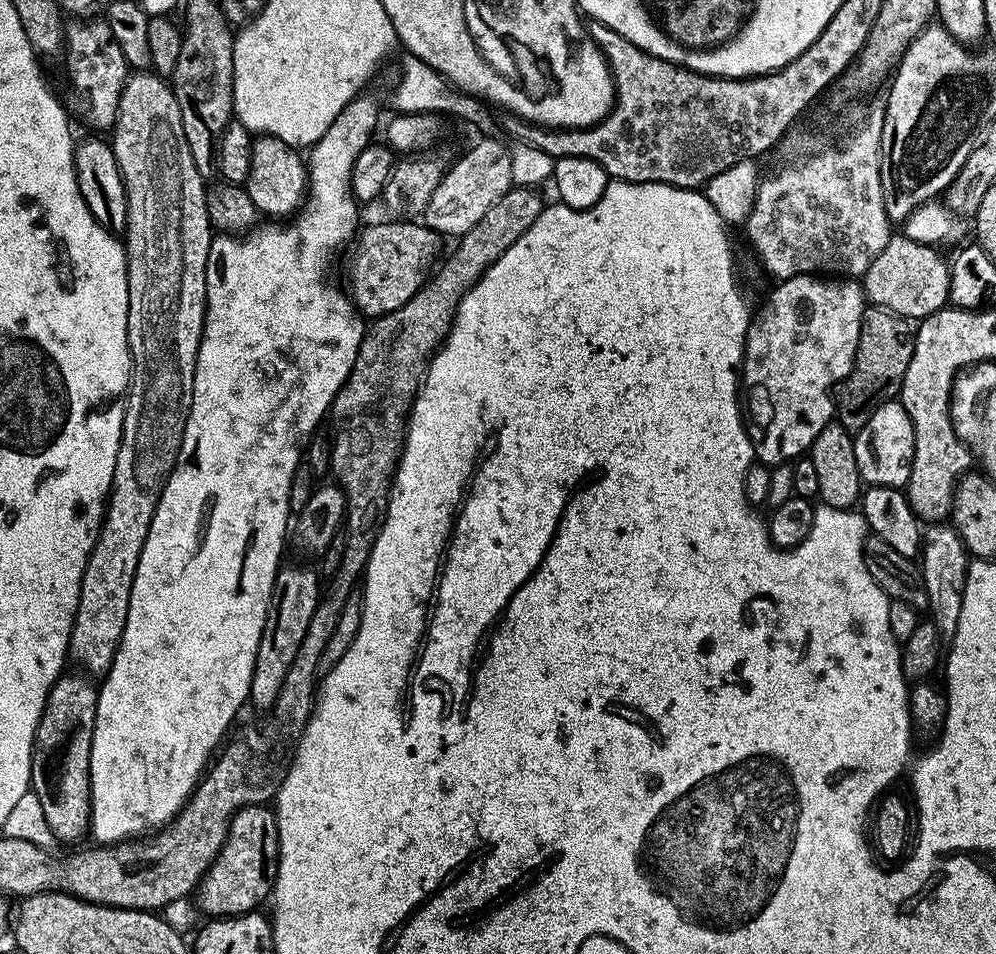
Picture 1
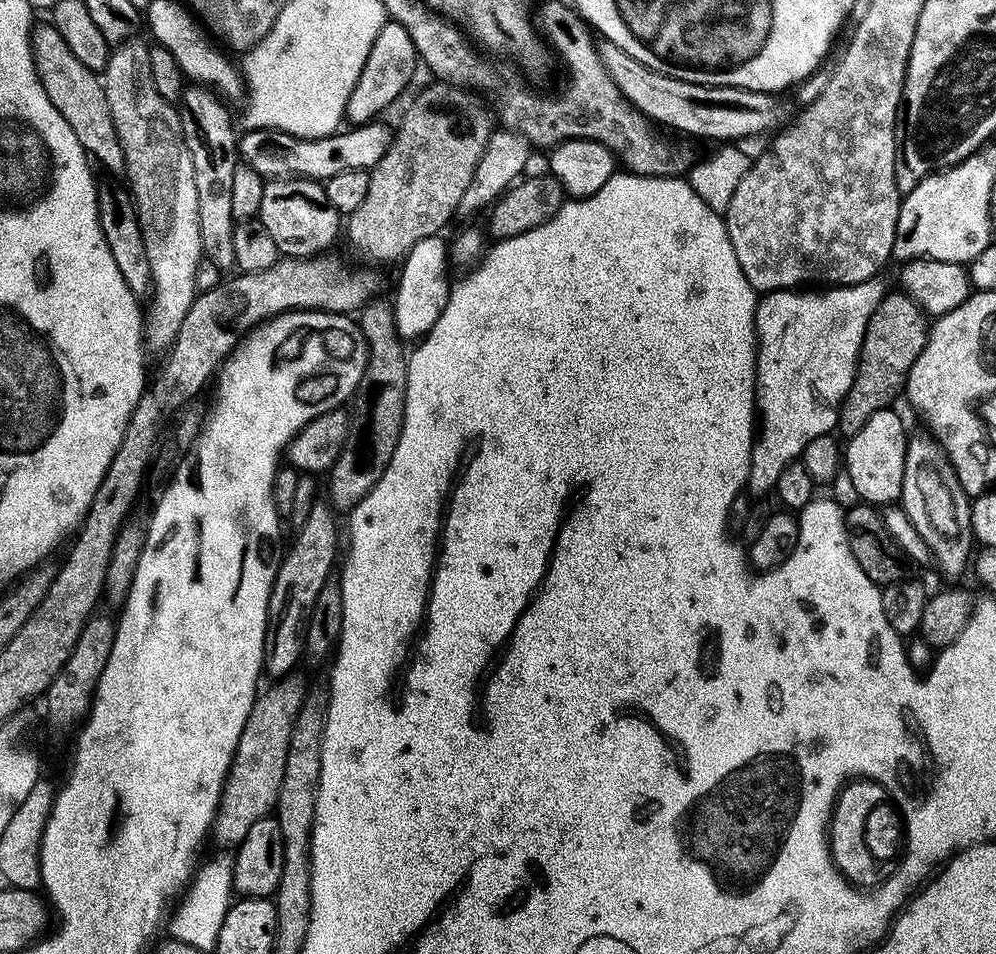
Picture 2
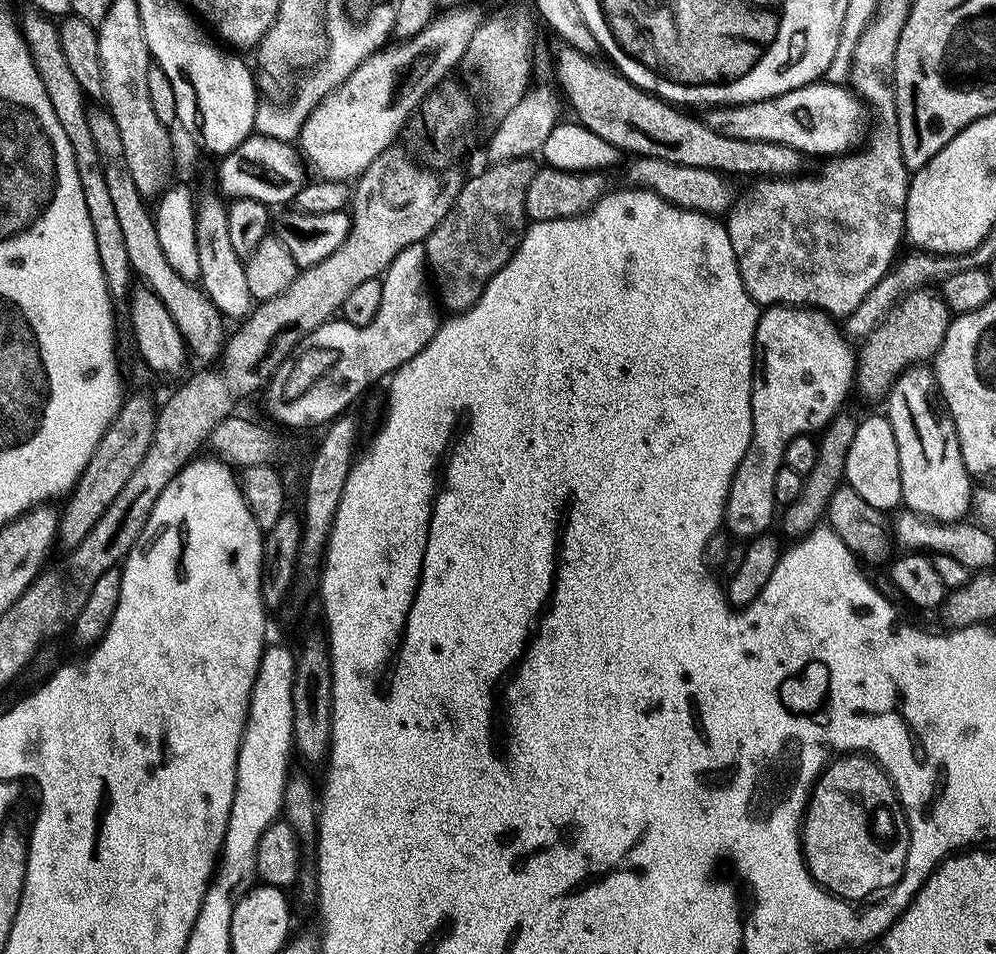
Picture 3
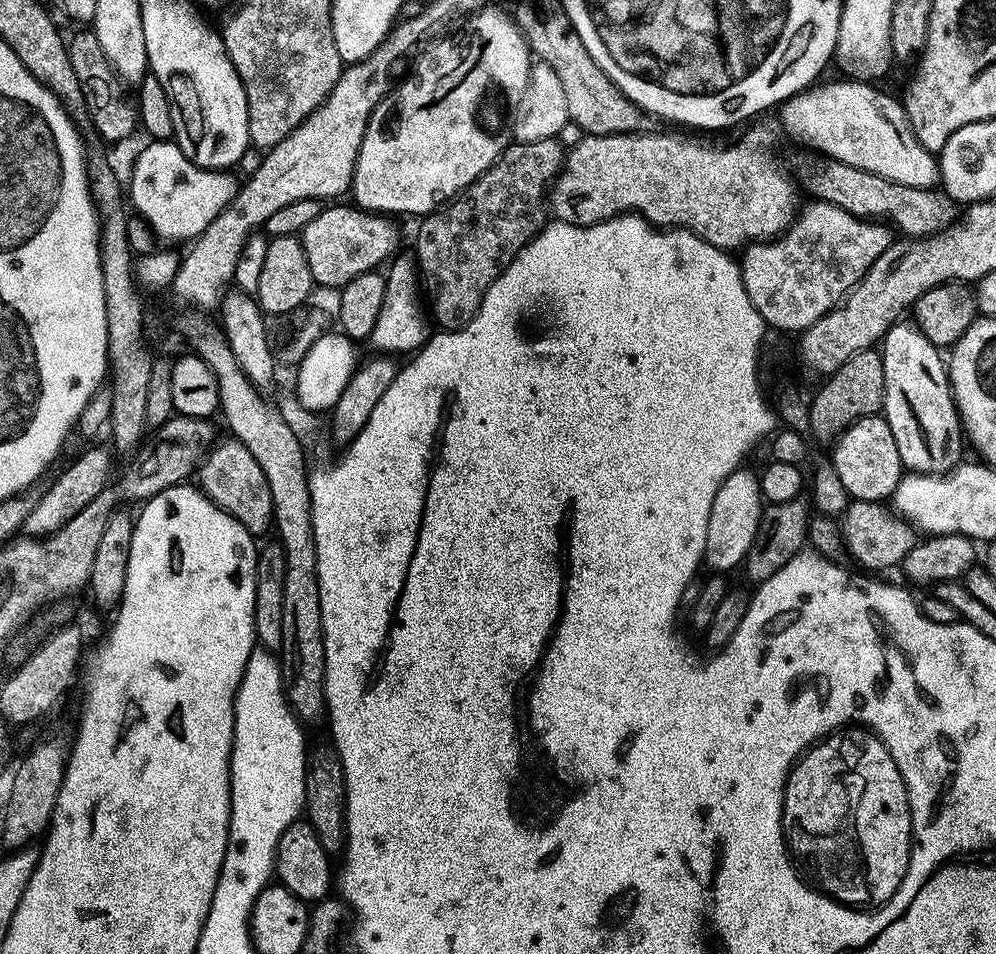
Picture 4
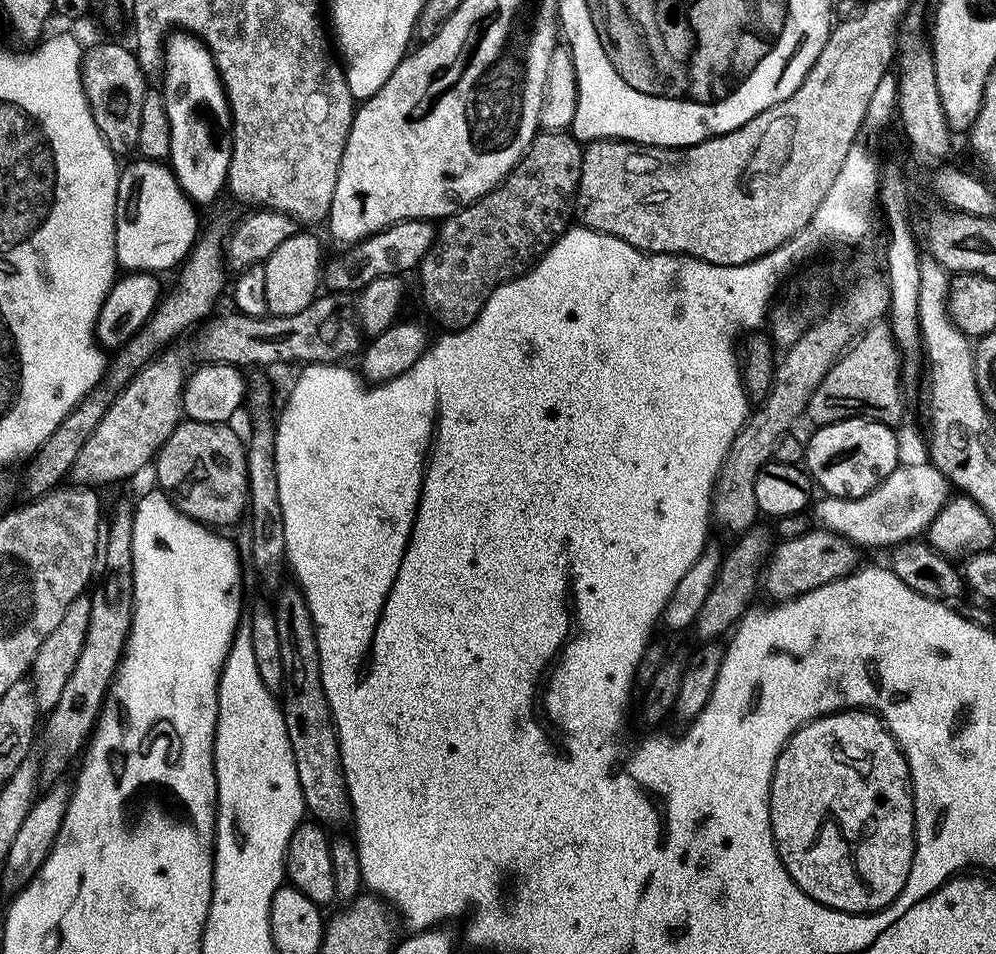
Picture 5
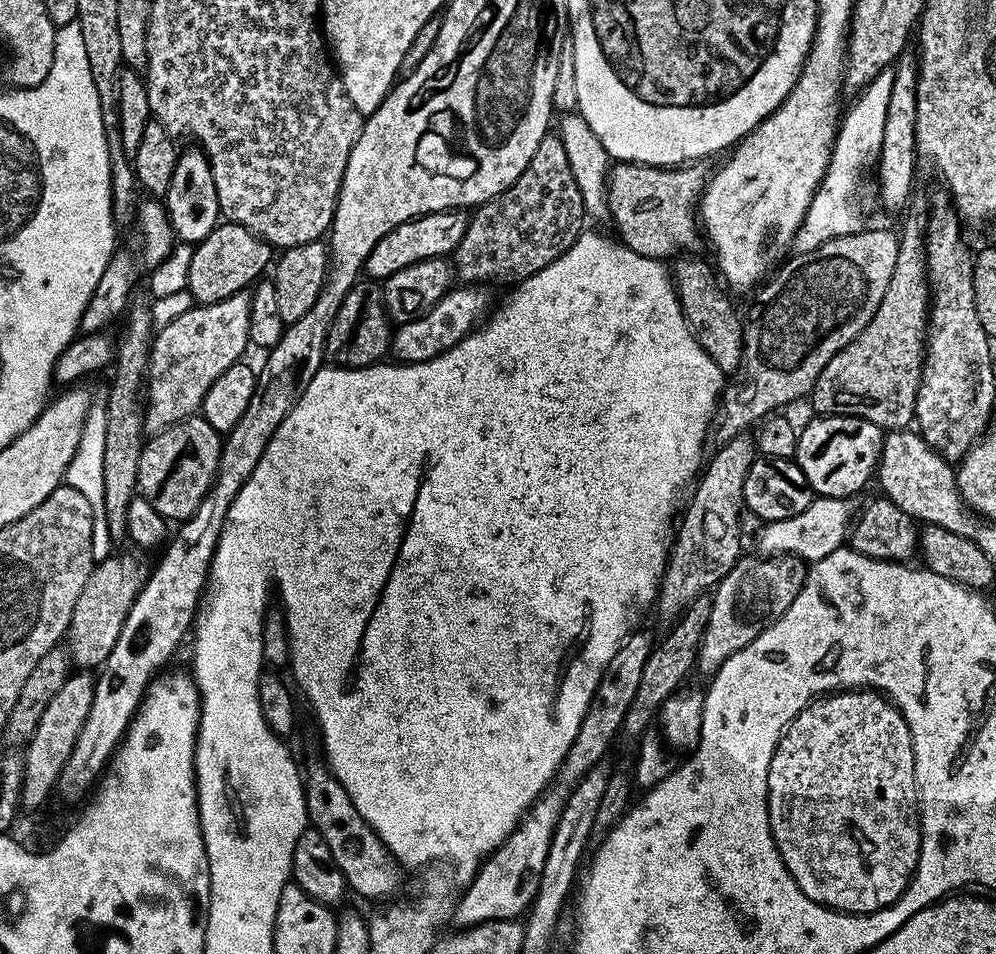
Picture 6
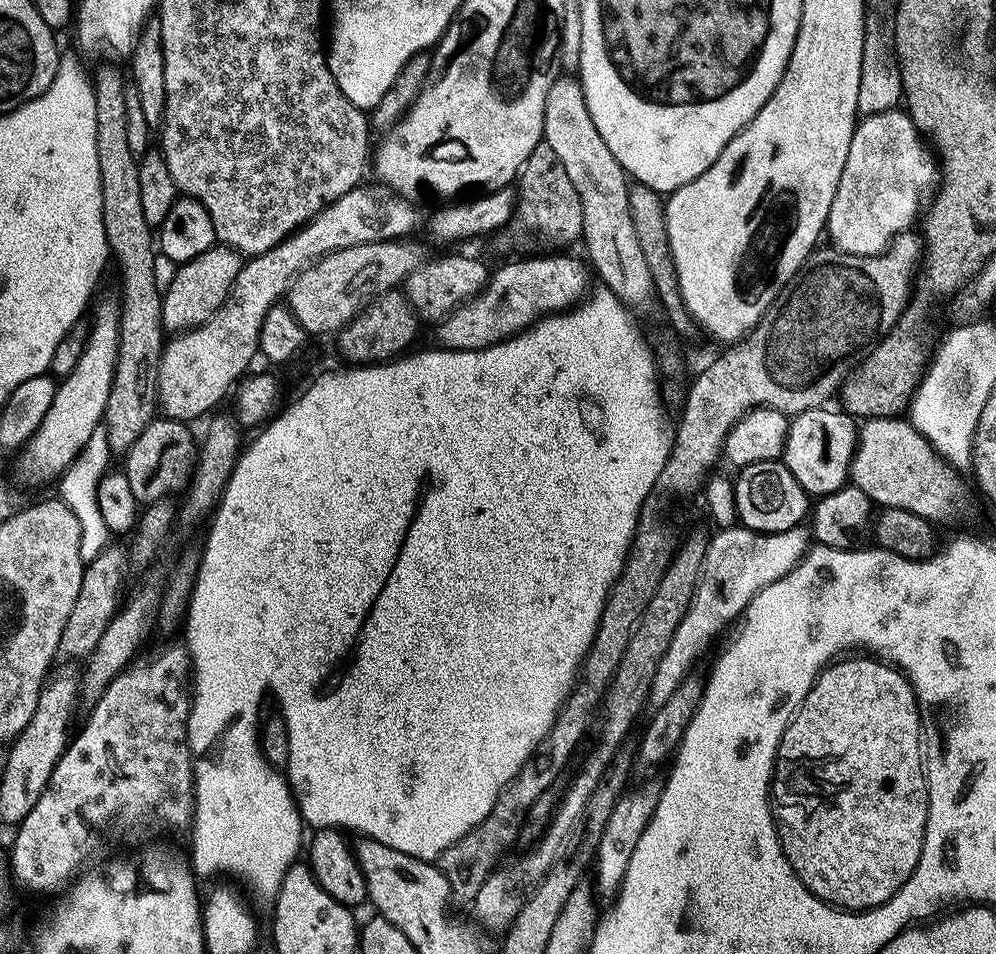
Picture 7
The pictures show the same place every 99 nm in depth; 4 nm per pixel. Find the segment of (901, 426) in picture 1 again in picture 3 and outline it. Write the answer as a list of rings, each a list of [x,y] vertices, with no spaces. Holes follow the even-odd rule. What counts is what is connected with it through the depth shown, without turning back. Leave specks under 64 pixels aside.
[[[887,415],[868,416],[857,423],[854,442],[850,442],[850,450],[846,454],[843,479],[847,487],[858,490],[858,494],[862,494],[862,498],[866,498],[870,506],[889,510],[888,508],[895,509],[901,503],[902,482],[898,470],[898,442],[894,442],[894,430]]]

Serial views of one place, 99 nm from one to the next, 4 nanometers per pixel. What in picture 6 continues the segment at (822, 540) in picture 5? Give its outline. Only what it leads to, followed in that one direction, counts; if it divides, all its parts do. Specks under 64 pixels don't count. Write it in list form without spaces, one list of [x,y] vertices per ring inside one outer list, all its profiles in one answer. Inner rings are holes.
[[[774,554],[760,559],[756,564],[746,556],[738,558],[713,589],[711,614],[703,632],[695,671],[705,678],[716,675],[718,669],[738,650],[744,649],[773,624],[793,604],[801,592],[807,576],[807,565],[799,556]]]

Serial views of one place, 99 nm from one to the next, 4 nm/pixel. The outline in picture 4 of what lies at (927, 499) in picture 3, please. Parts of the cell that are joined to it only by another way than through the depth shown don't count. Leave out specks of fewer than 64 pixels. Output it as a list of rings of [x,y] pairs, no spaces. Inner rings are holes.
[[[897,322],[882,337],[882,366],[884,367],[884,406],[882,415],[894,434],[901,465],[912,474],[948,474],[957,467],[962,444],[962,425],[956,402],[952,398],[952,382],[941,349],[930,343],[915,323]]]

